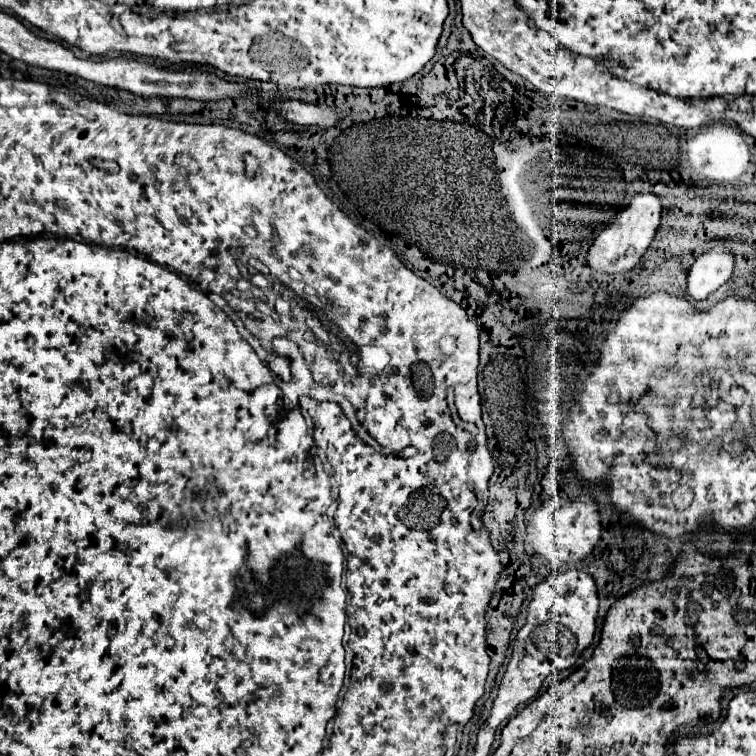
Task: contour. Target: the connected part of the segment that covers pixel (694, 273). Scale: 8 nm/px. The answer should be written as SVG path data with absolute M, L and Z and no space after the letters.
M715 246L701 254L687 274L687 294L691 300L705 300L711 292L721 288L733 274L735 256L723 246Z

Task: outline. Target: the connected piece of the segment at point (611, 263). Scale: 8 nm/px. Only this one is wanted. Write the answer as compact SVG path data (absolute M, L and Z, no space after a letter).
M639 194L633 196L631 204L617 214L615 224L609 224L599 232L599 236L593 240L593 244L587 250L585 264L593 268L595 272L605 272L605 274L619 274L619 272L629 272L633 270L649 244L655 238L655 232L659 228L661 220L661 198L655 194Z

